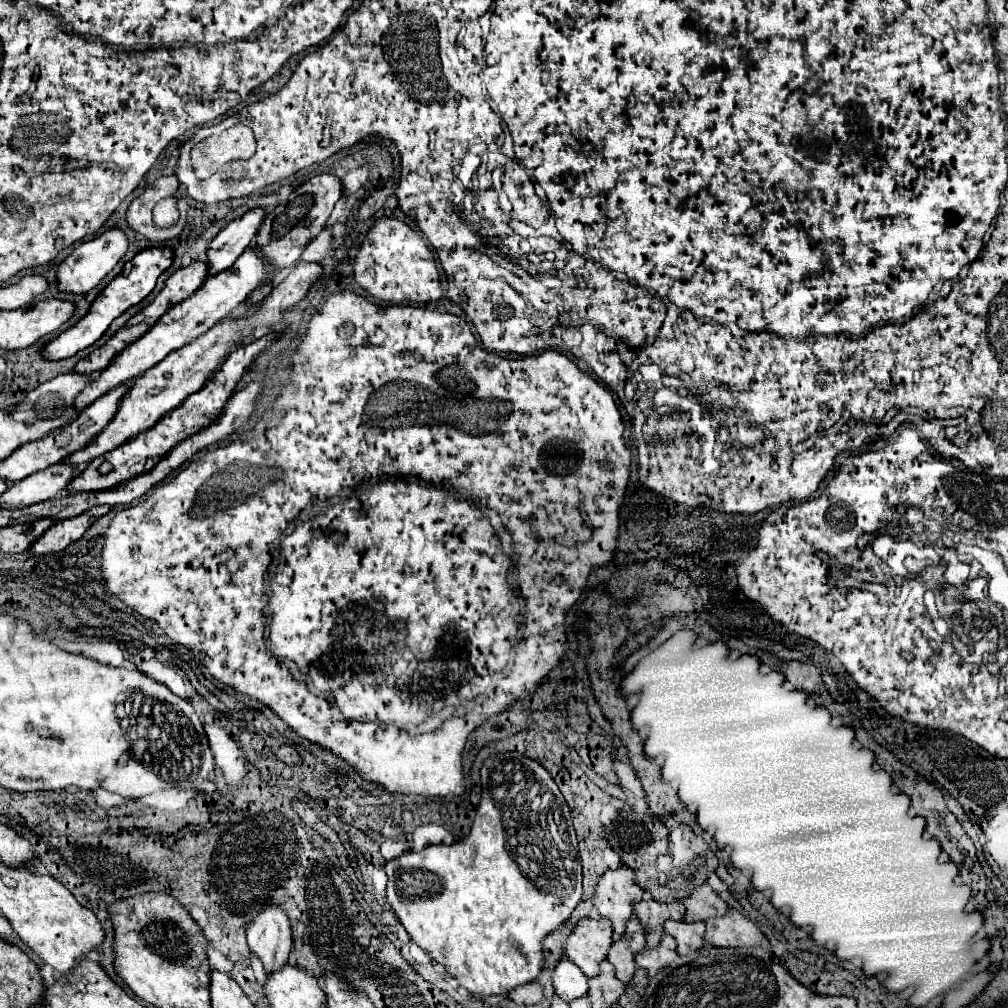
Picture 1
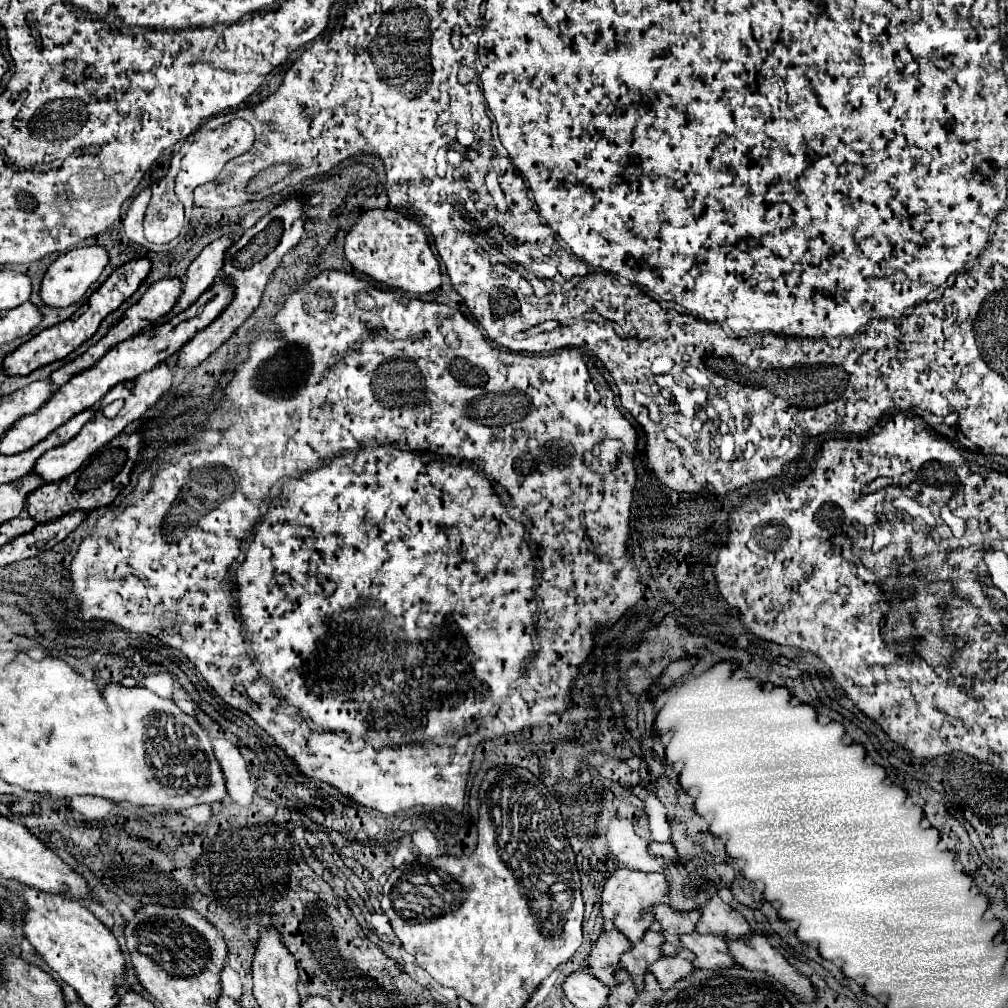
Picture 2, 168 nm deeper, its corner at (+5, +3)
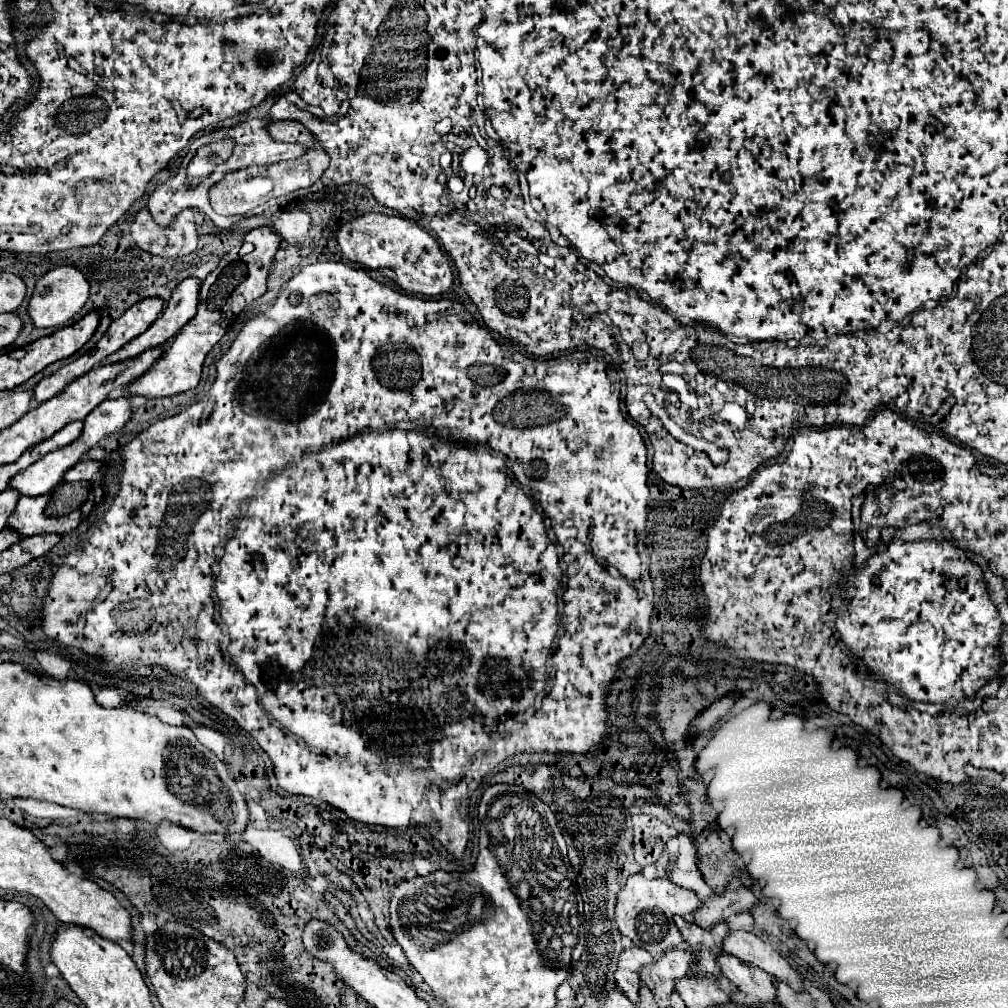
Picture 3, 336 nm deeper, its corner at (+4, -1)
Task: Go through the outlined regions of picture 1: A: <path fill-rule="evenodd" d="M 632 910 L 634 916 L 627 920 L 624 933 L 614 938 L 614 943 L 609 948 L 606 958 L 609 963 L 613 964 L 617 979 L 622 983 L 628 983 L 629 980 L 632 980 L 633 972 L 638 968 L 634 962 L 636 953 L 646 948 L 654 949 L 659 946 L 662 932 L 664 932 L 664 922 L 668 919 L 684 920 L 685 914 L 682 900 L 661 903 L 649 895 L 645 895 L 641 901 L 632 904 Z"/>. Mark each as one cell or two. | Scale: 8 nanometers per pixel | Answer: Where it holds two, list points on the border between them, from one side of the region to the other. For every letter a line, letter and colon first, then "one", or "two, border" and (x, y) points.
A: two, border (634, 915), (644, 931), (646, 947)

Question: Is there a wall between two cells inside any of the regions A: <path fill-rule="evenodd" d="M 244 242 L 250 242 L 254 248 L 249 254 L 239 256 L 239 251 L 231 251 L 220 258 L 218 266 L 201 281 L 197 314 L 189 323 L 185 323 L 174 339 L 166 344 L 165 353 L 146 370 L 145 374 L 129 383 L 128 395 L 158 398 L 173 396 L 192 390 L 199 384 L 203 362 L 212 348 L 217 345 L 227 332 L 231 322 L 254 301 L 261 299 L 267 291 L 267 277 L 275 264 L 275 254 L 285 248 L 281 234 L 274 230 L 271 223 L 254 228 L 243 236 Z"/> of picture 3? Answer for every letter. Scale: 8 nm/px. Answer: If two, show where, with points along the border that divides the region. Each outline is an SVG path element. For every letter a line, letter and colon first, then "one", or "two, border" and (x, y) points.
A: one

